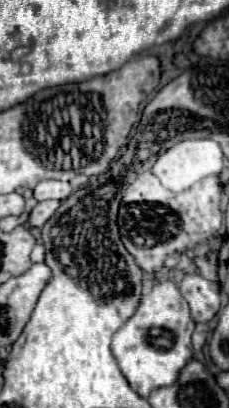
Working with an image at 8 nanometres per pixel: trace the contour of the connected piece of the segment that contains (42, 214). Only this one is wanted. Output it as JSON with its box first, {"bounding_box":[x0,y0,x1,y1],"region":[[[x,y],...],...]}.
{"bounding_box":[29,200,59,226],"region":[[[45,200],[45,202],[39,202],[33,210],[31,210],[31,218],[29,218],[29,224],[31,226],[43,226],[53,214],[55,214],[55,210],[59,208],[59,200]]]}

